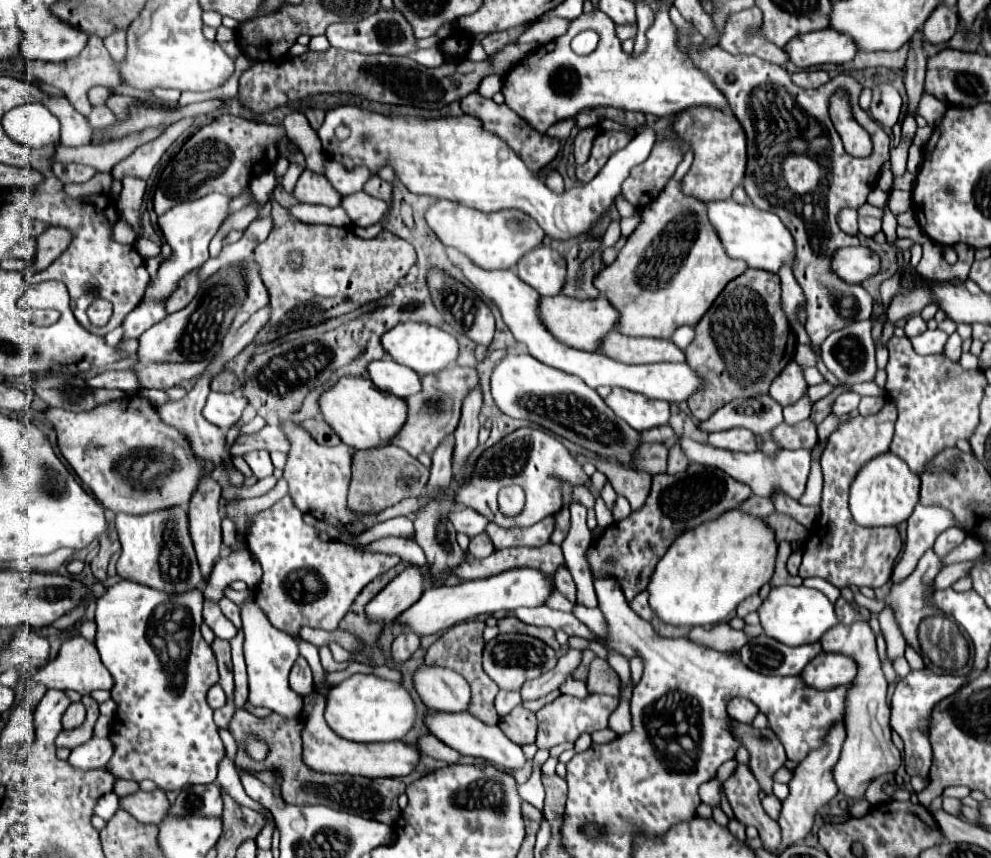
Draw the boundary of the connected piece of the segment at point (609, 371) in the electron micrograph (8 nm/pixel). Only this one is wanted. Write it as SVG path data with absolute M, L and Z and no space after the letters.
M447 247L447 255L451 257L451 261L455 265L459 265L467 277L467 281L481 291L485 297L491 297L501 315L505 325L511 329L511 333L515 335L517 341L525 343L529 353L539 359L541 363L561 369L565 373L577 375L581 381L585 381L591 389L597 389L599 385L609 385L609 387L623 387L635 393L643 393L651 399L663 399L669 403L681 403L687 401L693 393L697 393L703 387L701 375L689 367L689 363L651 363L651 365L625 365L619 361L613 361L611 357L605 357L601 353L589 353L589 351L579 351L573 347L563 345L561 341L557 341L555 337L549 335L549 331L541 325L539 317L537 317L537 301L539 295L535 289L531 289L527 283L523 283L513 271L485 271L479 269L477 265L473 265L469 259L465 259L465 255L457 253L457 249Z

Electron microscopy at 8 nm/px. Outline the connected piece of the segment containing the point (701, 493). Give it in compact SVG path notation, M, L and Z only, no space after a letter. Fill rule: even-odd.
M691 463L685 473L655 475L645 507L631 513L627 519L609 525L601 533L601 537L593 539L593 543L589 545L587 561L593 579L613 577L621 585L625 599L631 601L637 593L647 589L657 561L665 555L675 537L679 537L687 529L701 525L703 521L717 519L721 513L739 507L749 497L749 485L705 465ZM609 557L613 559L613 563L605 561Z

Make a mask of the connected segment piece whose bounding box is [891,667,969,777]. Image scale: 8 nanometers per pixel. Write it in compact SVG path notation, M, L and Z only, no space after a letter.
M911 669L907 677L899 679L893 699L891 699L891 729L897 731L905 743L905 751L903 751L903 761L905 761L905 769L909 775L921 775L927 777L929 767L931 767L931 745L927 739L927 721L931 715L931 709L945 699L947 695L955 693L957 689L961 689L965 685L969 675L939 675L931 669Z

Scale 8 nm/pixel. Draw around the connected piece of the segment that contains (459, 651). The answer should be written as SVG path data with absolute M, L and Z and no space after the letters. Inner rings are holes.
M479 619L473 621L465 621L459 623L457 627L451 627L449 631L445 631L425 653L425 663L429 665L441 665L441 667L449 667L453 671L457 671L459 675L465 677L465 681L471 687L471 701L469 701L469 713L477 719L481 719L487 725L497 725L499 723L499 715L495 713L495 695L499 691L499 687L495 685L495 681L491 681L491 677L483 671L481 667L481 655L483 655L483 647L485 647L485 639L483 639L483 629L485 623Z

